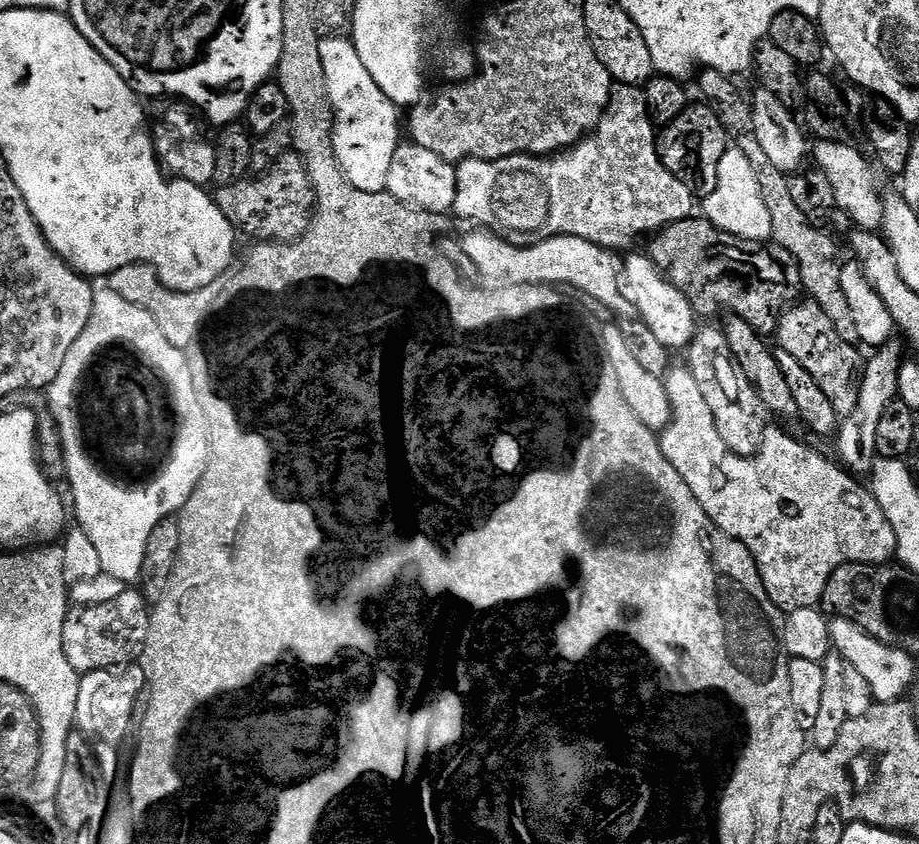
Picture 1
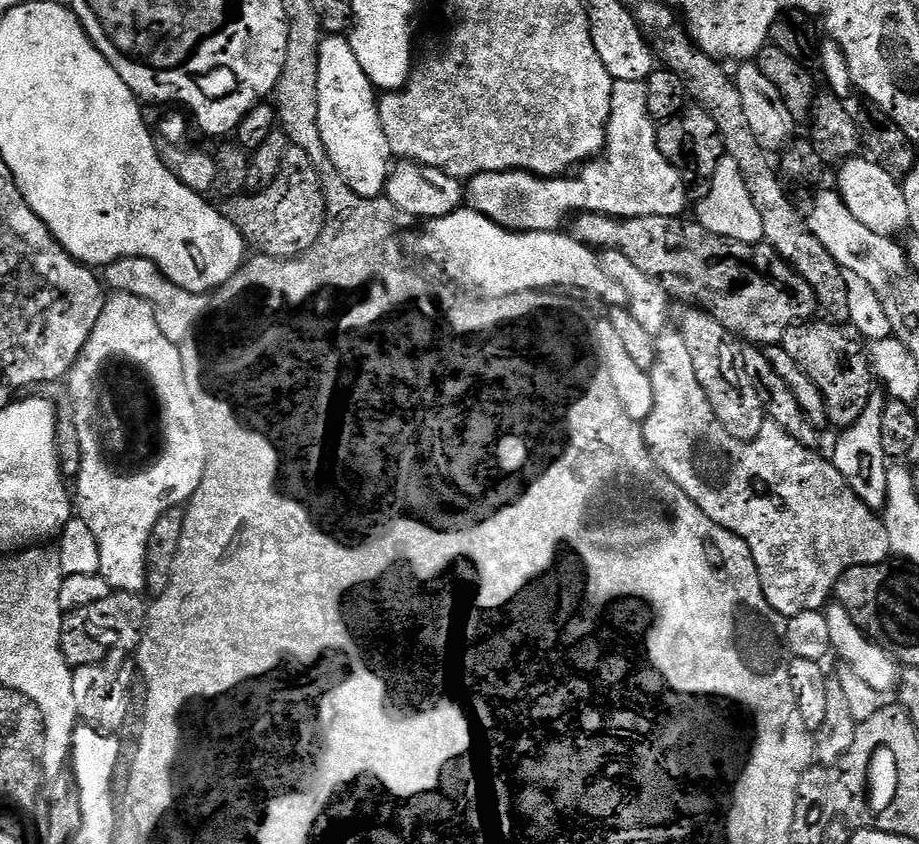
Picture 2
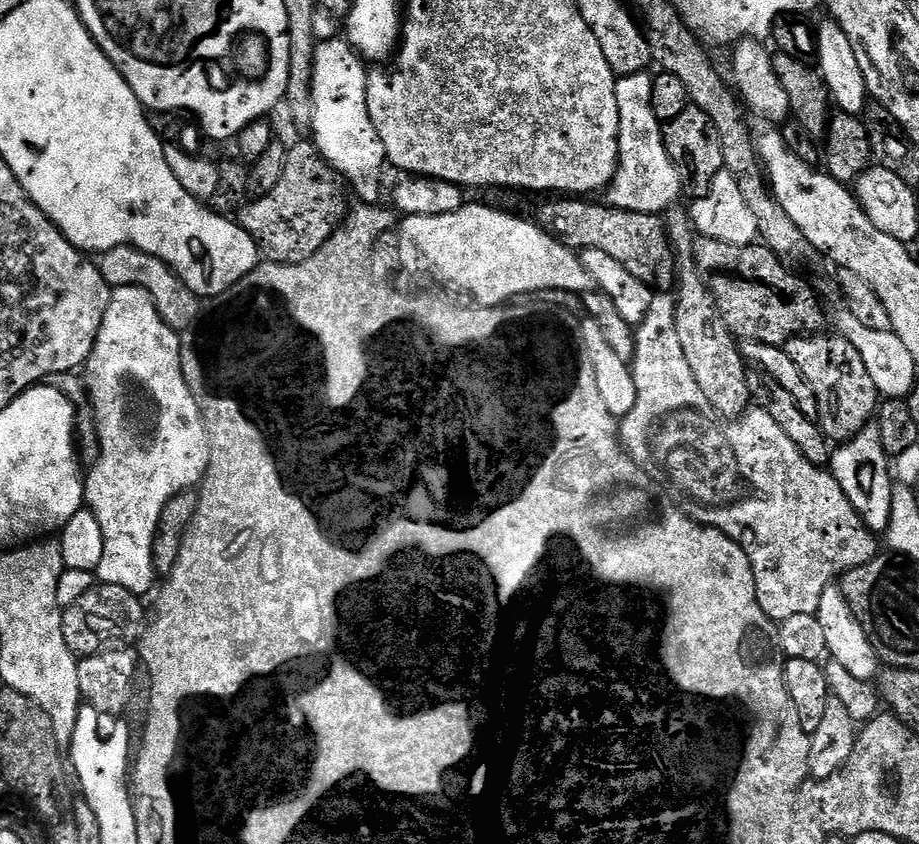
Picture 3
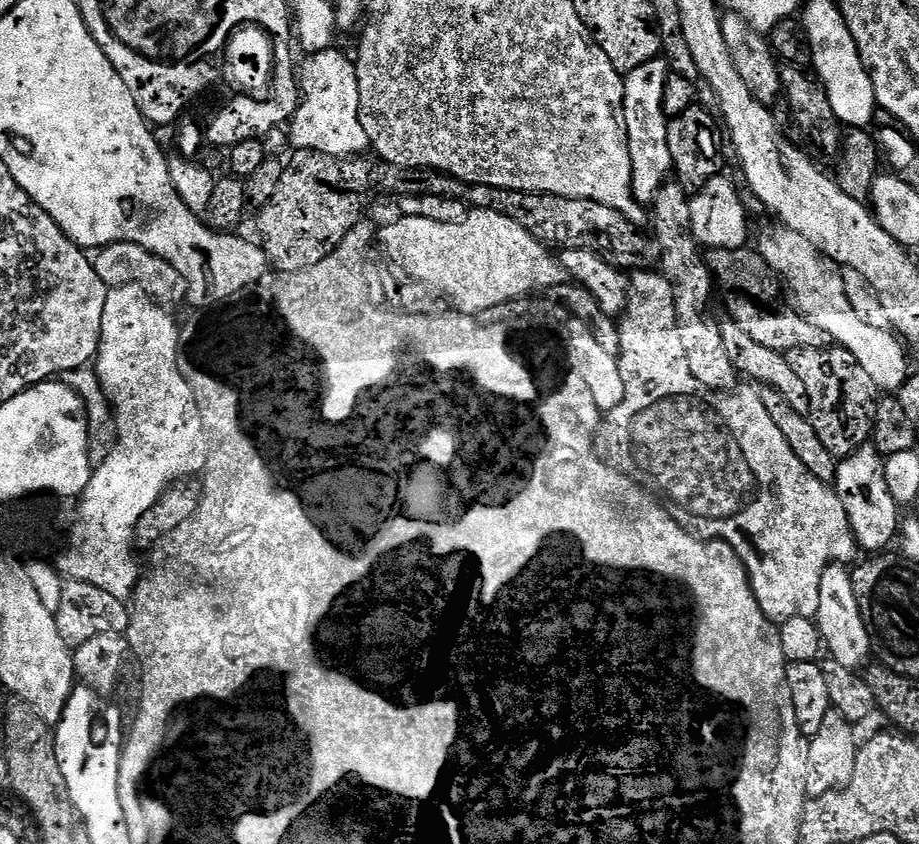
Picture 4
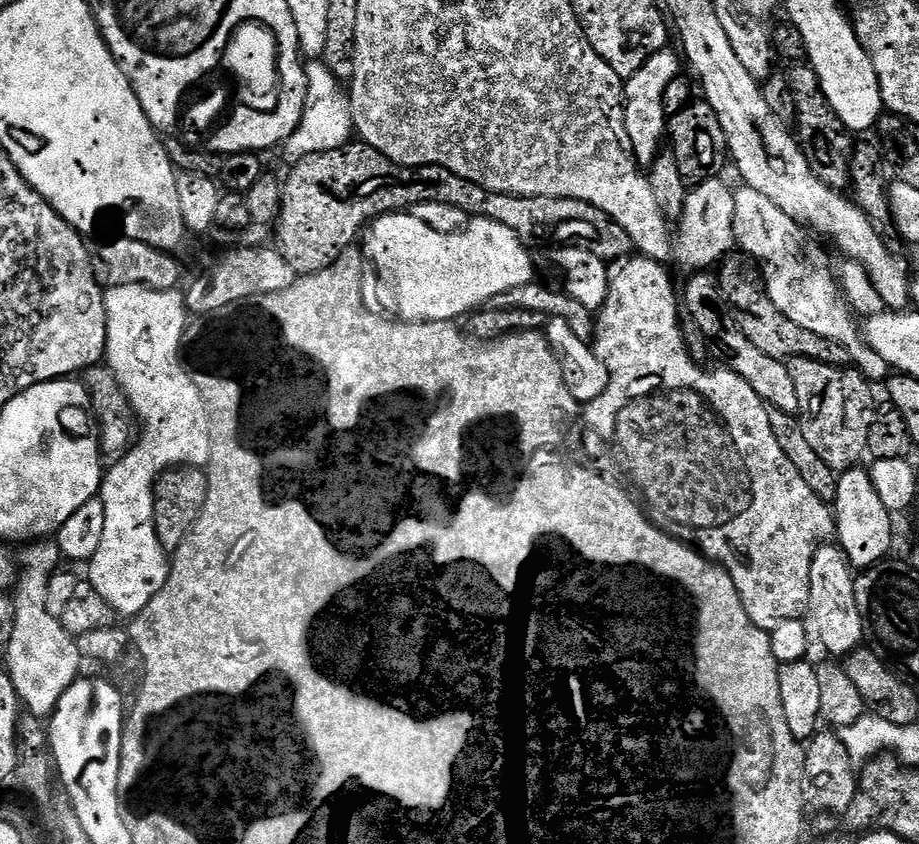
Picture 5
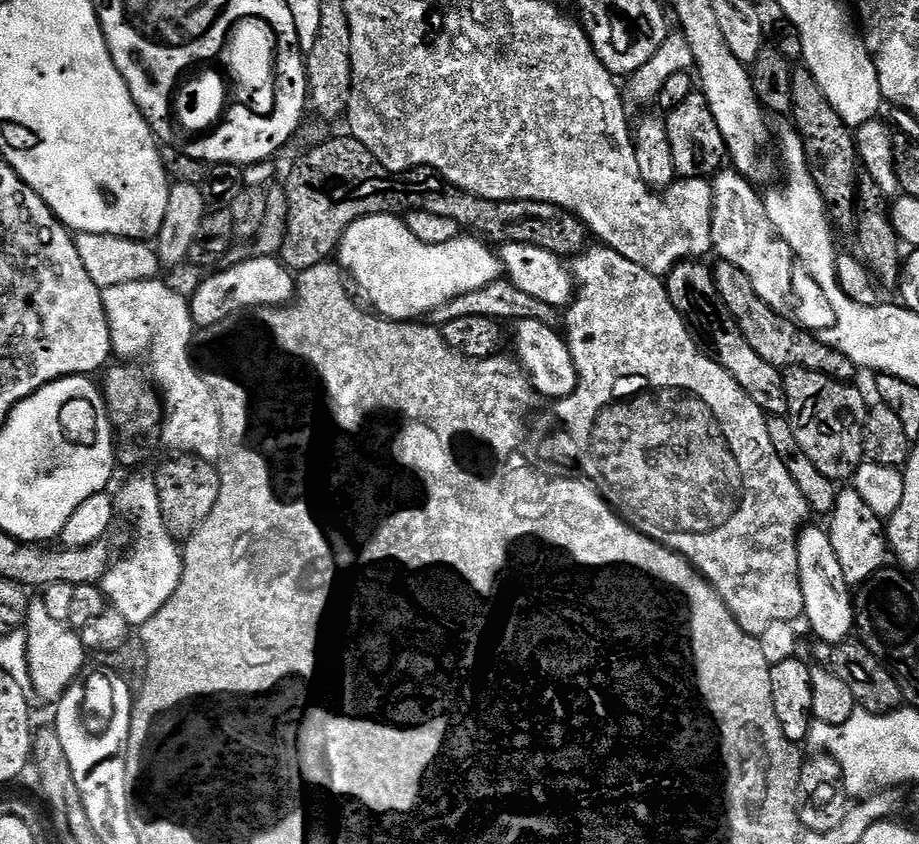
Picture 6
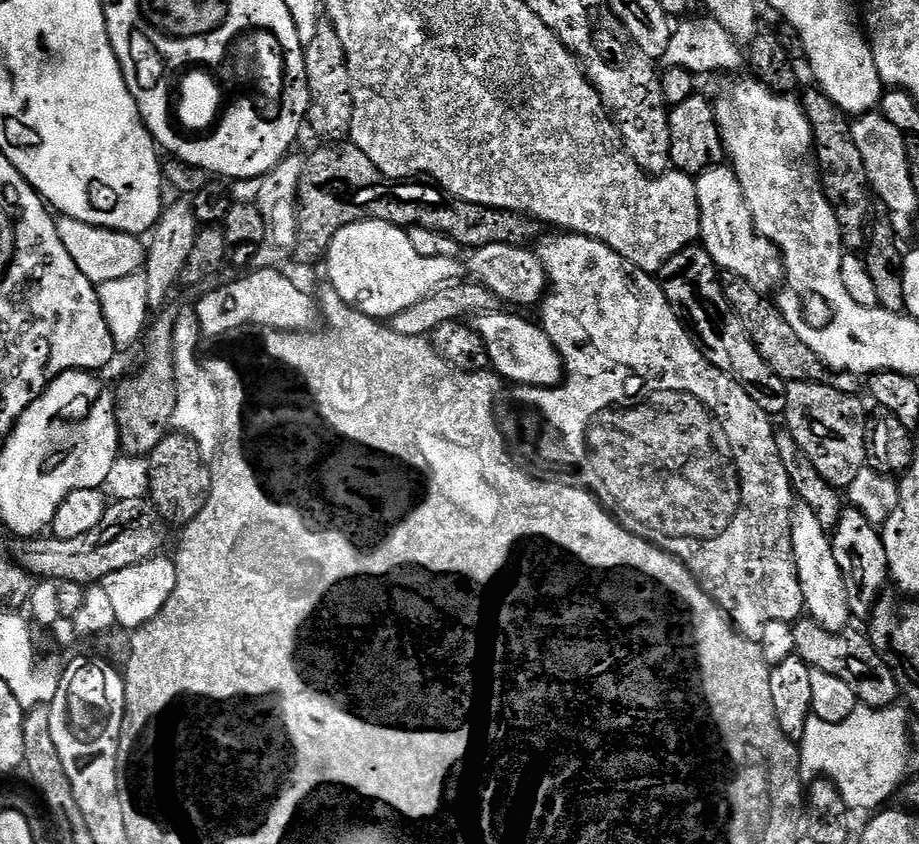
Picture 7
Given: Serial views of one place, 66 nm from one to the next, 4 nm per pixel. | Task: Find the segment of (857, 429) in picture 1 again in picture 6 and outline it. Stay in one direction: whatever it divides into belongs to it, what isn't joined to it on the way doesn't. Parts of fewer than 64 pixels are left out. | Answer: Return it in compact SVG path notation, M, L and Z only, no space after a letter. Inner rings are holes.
M844 486L836 493L836 505L830 514L832 525L826 531L834 546L834 554L838 554L838 562L842 565L842 574L846 574L849 586L859 586L885 567L890 560L890 549L886 535L886 524L874 510L863 501L855 487Z

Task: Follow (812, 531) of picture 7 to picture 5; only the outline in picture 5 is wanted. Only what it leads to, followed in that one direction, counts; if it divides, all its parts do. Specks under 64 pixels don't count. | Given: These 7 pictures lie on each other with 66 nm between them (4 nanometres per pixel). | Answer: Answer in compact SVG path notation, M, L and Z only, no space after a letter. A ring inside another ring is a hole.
M825 542L816 549L808 579L808 607L810 620L816 623L816 632L820 635L820 644L832 655L829 657L843 658L865 643L864 623L856 601L854 569L835 543Z

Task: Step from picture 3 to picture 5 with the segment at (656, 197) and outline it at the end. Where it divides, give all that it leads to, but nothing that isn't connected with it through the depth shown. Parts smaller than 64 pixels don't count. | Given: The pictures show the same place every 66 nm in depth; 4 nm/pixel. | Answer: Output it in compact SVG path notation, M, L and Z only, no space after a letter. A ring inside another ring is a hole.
M672 50L655 52L638 71L627 77L624 86L626 130L630 134L636 163L641 166L651 166L662 151L660 140L662 144L666 136L666 113L662 106L662 98L666 94L666 86L670 86L672 79L682 72L681 57L677 53L676 56Z

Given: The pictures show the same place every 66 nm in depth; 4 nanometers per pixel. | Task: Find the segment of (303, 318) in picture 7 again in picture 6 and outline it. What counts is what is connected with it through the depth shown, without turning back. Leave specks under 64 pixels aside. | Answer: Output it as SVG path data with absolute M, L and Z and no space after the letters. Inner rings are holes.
M253 256L245 259L241 264L232 264L229 268L221 267L205 275L208 277L197 286L196 293L191 293L192 319L197 325L217 324L228 316L253 308L279 308L295 297L297 277L277 257Z

